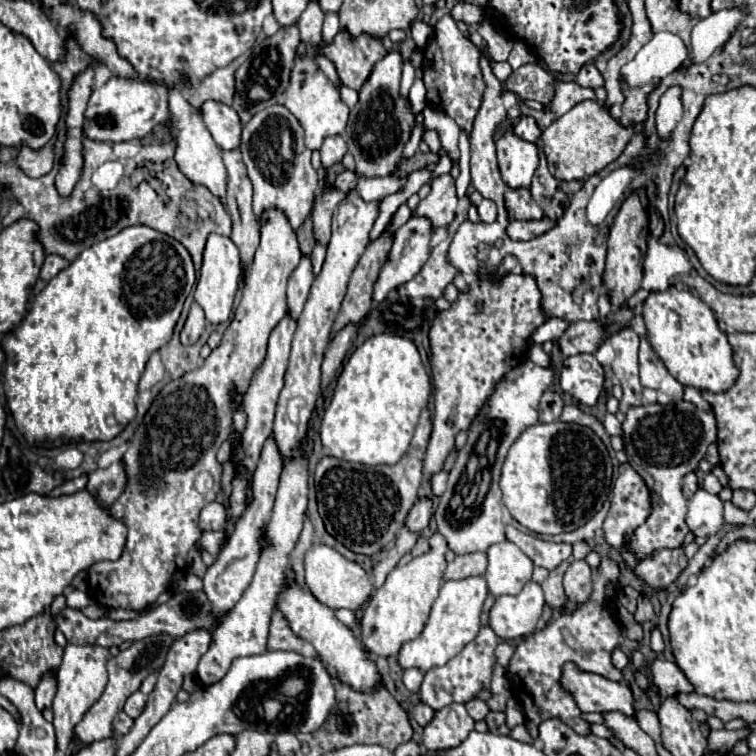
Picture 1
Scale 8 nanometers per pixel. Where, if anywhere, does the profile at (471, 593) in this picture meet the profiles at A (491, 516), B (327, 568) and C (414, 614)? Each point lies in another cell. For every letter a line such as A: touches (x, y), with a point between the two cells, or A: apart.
A: apart
B: apart
C: touches (424, 622)

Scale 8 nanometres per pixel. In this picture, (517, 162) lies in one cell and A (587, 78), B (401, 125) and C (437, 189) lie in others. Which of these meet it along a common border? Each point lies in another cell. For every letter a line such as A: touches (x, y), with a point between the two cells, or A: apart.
A: apart
B: apart
C: apart

